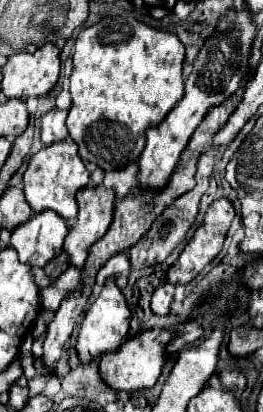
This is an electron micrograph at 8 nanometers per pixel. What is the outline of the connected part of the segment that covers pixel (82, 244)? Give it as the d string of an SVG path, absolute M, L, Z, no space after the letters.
M85 186L77 192L79 216L77 222L69 228L63 250L69 254L69 264L83 268L91 246L105 236L113 220L113 198L115 192L105 186Z

